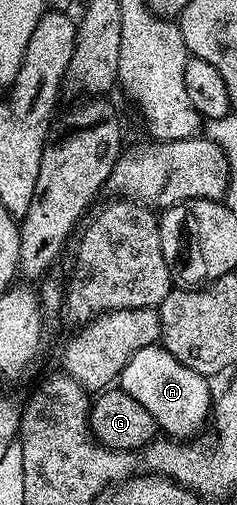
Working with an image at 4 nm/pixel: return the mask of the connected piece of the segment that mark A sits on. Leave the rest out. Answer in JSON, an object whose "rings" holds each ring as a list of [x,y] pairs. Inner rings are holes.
{"rings":[[[159,344],[142,347],[142,351],[128,360],[120,373],[118,385],[126,395],[138,399],[138,403],[142,403],[150,415],[154,415],[157,426],[163,432],[165,429],[169,438],[195,438],[198,431],[209,424],[210,410],[214,404],[213,394],[208,394],[209,378],[178,363],[178,359],[174,359],[174,355]]]}

